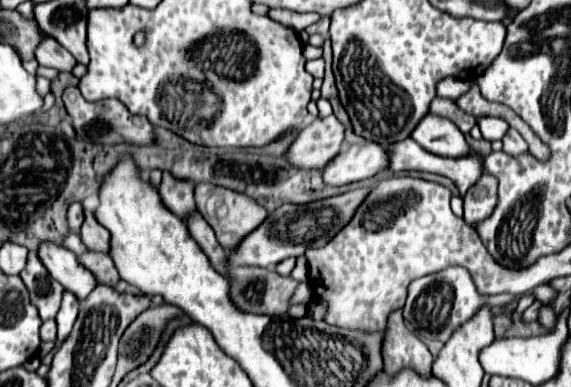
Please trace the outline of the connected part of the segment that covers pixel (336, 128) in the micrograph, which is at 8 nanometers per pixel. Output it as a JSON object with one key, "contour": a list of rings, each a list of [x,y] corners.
{"contour":[[[335,115],[313,119],[285,153],[285,159],[295,169],[323,169],[343,145],[343,125]]]}

